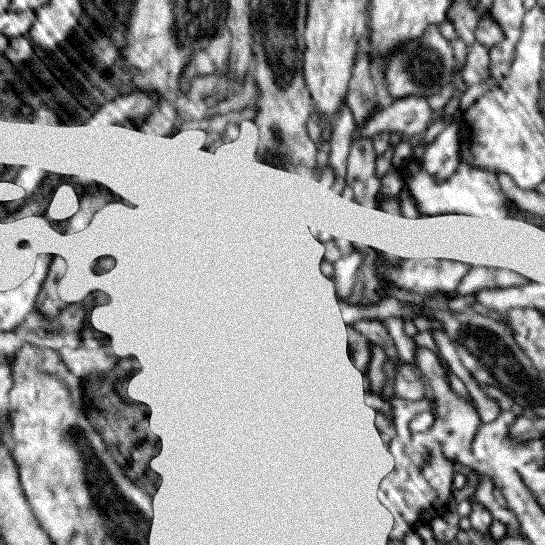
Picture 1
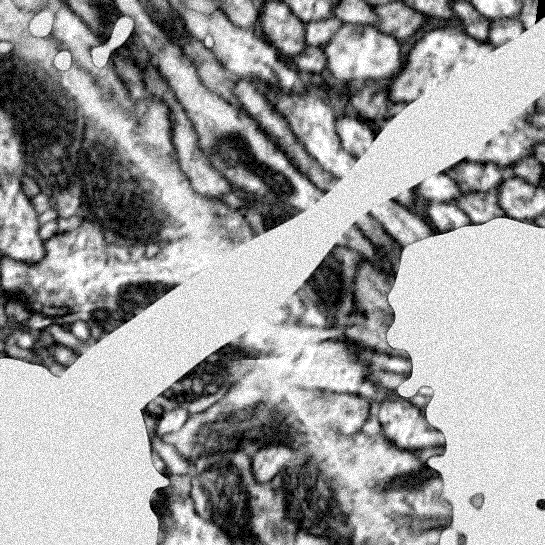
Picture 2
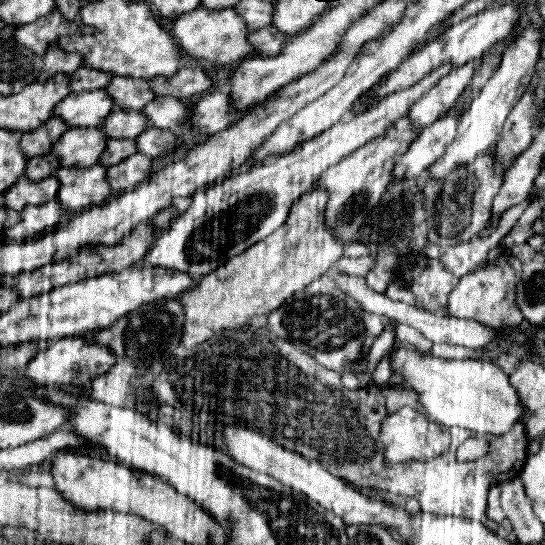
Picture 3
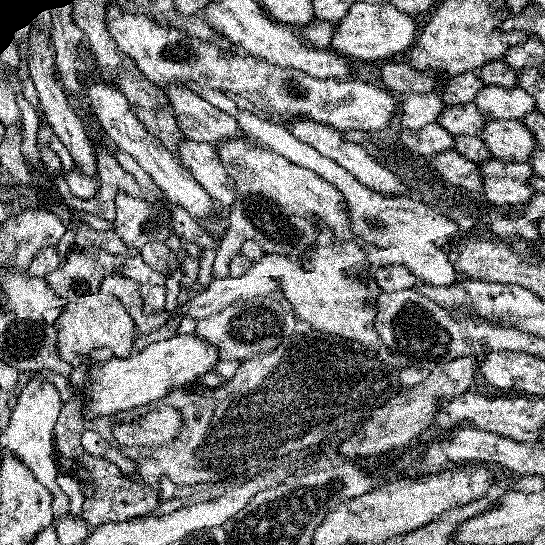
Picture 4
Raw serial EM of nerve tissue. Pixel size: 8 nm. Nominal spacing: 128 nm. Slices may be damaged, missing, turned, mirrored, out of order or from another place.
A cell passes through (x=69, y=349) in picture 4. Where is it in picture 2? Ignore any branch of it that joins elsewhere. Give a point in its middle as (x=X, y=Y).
(x=26, y=124)

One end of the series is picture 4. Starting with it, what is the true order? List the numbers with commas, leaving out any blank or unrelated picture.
4, 3, 2, 1

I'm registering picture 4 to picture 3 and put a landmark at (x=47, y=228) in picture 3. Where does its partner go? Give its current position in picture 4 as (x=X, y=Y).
(x=525, y=231)

